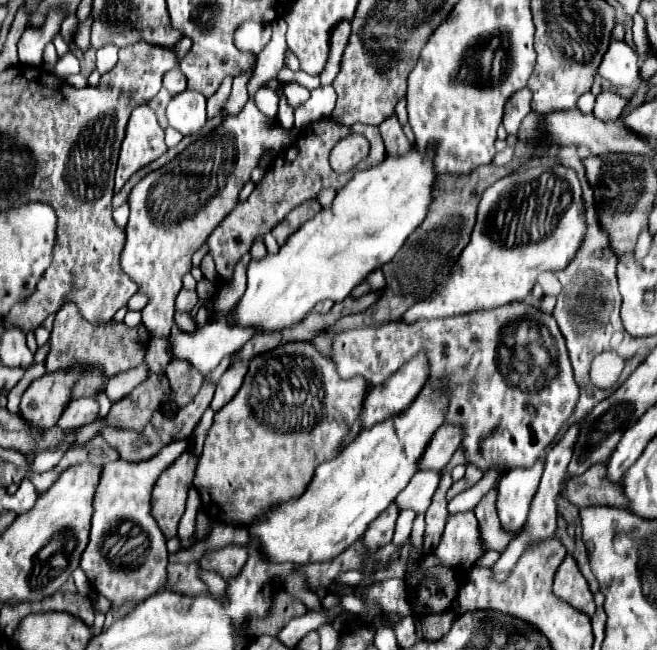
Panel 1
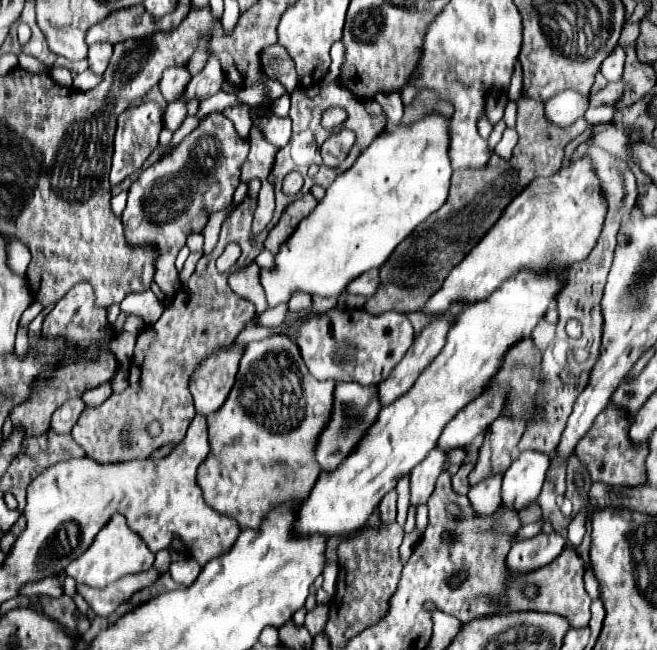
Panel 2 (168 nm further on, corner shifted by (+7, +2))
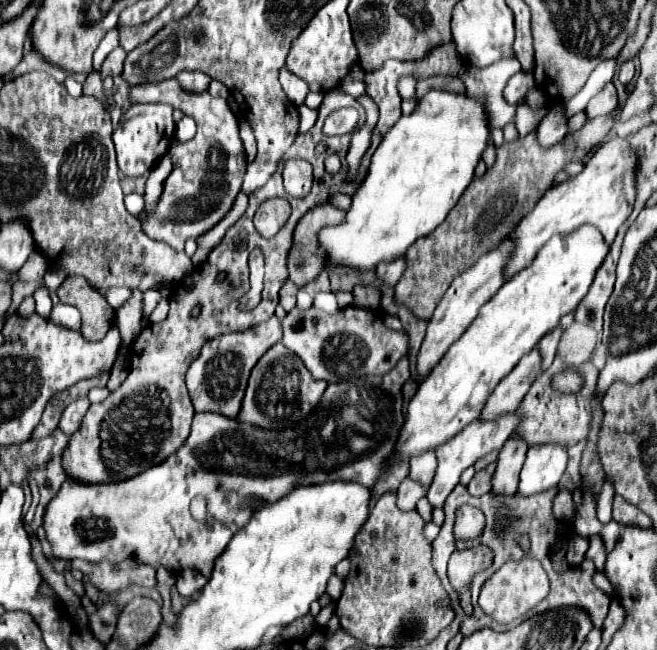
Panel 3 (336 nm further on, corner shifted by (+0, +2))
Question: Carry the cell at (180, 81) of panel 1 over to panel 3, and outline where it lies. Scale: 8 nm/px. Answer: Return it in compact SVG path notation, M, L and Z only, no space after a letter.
M183 71L175 77L179 81L179 85L187 91L195 91L195 93L201 93L201 91L207 91L207 85L211 83L211 77L207 77L205 73L201 71Z

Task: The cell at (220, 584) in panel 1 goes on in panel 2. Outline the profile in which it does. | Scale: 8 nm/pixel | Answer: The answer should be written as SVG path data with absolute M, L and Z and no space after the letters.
M180 559L180 561L174 561L170 565L170 575L172 575L172 579L178 585L188 587L200 575L200 569L202 567L196 561L192 561L192 559Z

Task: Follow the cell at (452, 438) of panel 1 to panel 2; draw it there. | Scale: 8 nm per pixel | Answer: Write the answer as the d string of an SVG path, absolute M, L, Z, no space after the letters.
M496 385L482 395L476 397L476 401L470 401L442 431L438 449L444 449L448 453L454 447L468 445L478 433L486 431L494 419L500 417L500 407L504 405L504 397L508 393L508 385Z

